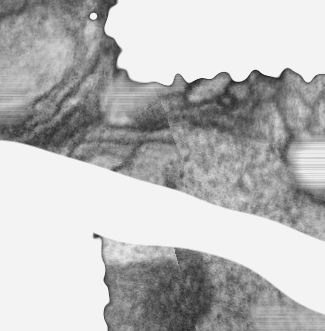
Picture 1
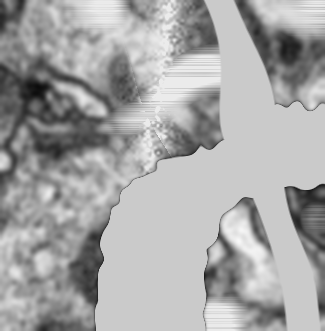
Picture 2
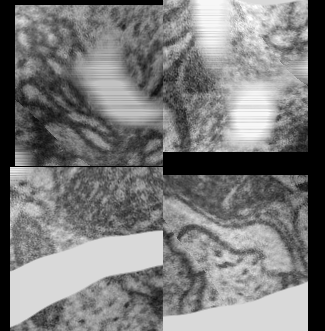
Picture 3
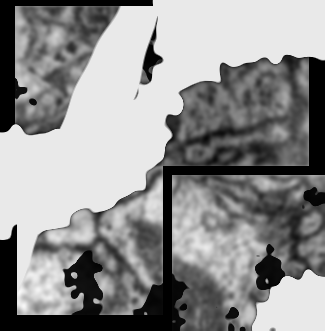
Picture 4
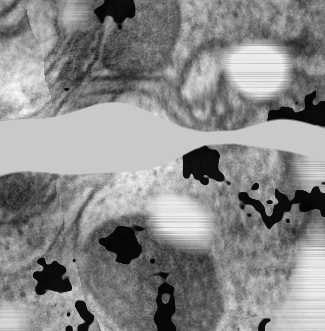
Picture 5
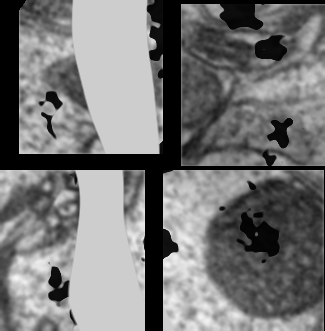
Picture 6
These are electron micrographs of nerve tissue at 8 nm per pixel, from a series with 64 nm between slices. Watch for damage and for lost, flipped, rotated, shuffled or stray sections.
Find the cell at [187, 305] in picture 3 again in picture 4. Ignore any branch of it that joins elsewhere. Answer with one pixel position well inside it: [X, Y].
[104, 259]

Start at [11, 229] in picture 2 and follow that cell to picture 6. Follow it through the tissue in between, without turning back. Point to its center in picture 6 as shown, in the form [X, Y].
[230, 267]

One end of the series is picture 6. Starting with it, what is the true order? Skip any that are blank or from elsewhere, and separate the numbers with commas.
6, 5, 1, 2, 4, 3

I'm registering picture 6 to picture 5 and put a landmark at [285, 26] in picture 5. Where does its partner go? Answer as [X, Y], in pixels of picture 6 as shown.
[0, 196]

